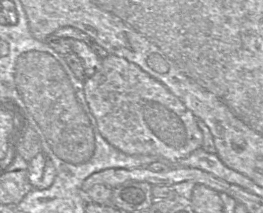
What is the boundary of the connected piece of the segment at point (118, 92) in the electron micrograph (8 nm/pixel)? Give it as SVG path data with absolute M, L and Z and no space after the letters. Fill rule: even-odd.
M109 54L103 58L101 70L84 81L84 93L101 135L127 155L153 155L175 163L202 147L203 134L194 114L161 82L123 57Z

